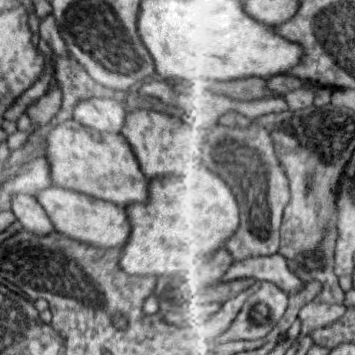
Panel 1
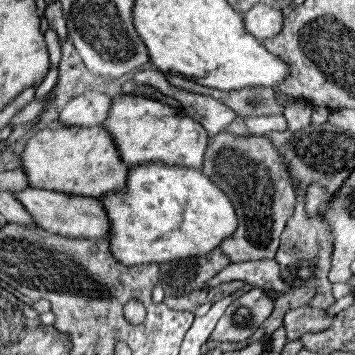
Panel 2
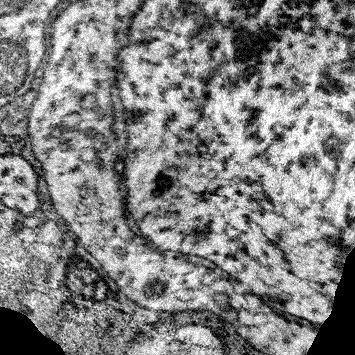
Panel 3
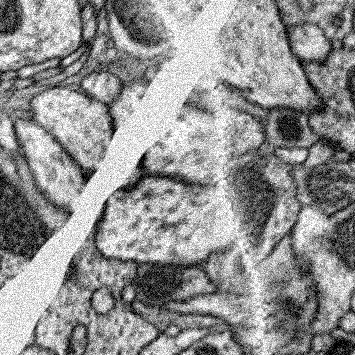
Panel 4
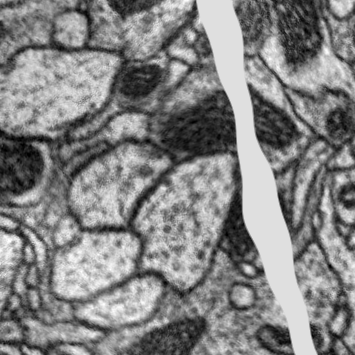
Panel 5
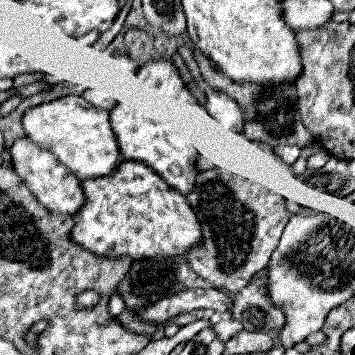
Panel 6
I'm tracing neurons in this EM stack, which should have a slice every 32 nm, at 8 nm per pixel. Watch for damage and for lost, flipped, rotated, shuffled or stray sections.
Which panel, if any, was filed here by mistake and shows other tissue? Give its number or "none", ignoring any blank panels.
3

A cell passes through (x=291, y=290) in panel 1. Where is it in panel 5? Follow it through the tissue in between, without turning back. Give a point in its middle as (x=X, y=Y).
(x=318, y=154)

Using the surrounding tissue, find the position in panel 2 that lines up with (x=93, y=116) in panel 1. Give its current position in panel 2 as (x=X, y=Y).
(x=80, y=111)

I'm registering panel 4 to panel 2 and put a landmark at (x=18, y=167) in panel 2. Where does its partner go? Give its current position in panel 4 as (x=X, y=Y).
(x=33, y=106)

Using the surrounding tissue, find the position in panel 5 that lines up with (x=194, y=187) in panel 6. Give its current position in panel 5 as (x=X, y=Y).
(x=166, y=151)

